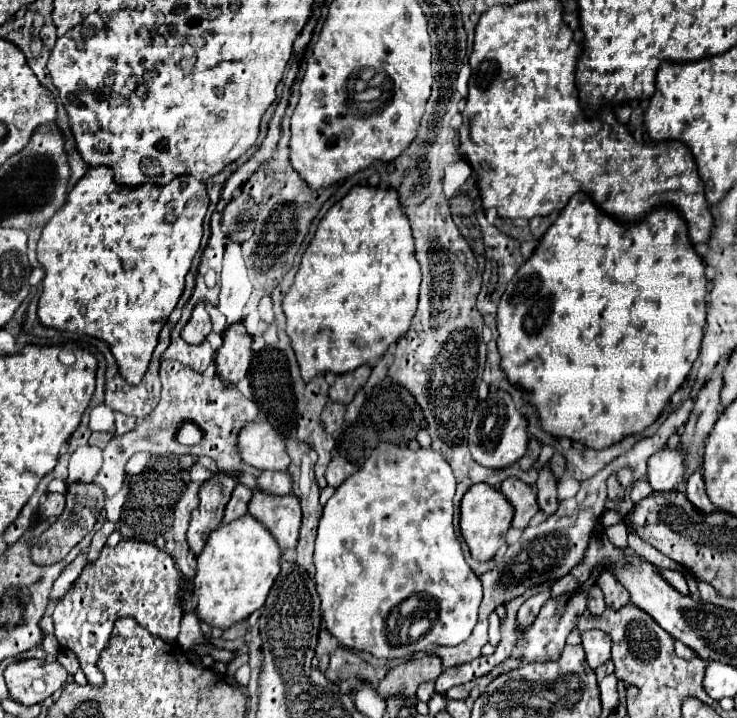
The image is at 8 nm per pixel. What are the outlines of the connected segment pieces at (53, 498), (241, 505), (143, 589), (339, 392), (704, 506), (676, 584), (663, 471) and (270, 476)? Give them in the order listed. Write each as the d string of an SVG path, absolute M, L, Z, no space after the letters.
M48 493L46 501L40 505L42 517L60 517L64 509L64 495L60 493Z
M238 483L234 493L232 493L232 497L230 497L230 501L228 501L228 505L226 505L222 523L232 523L234 519L246 515L248 513L248 501L250 501L250 497L252 497L252 491L246 489L242 483Z
M122 539L116 547L104 547L98 561L84 567L82 577L70 587L70 593L56 603L52 613L54 635L62 649L72 651L90 685L102 685L102 673L96 669L98 653L110 639L118 617L134 617L152 635L164 641L176 641L180 633L180 593L182 578L171 555L146 541Z
M364 365L358 367L358 369L354 369L354 373L338 375L336 381L332 383L330 391L328 391L330 401L348 405L354 399L354 395L360 391L360 387L366 383L368 377L370 377L370 369L366 369Z
M702 469L698 473L694 473L690 477L690 481L686 483L686 497L702 515L710 515L714 511L714 505L706 497L706 489L704 489L704 481L702 481Z
M660 571L660 575L676 589L676 591L680 591L682 595L688 595L688 583L686 583L686 579L680 575L680 573L676 573L676 571Z
M666 447L662 453L654 453L654 457L650 457L650 461L648 461L648 483L650 483L654 493L674 491L680 479L682 479L682 453L678 453L678 449Z
M262 471L258 477L258 489L264 493L270 493L270 495L288 495L290 493L290 475Z

